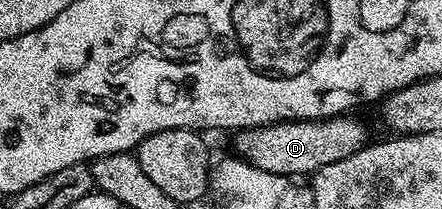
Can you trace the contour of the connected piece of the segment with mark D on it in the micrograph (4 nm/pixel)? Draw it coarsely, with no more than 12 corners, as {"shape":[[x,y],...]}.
{"shape":[[351,116],[240,129],[234,152],[288,179],[368,145]]}

